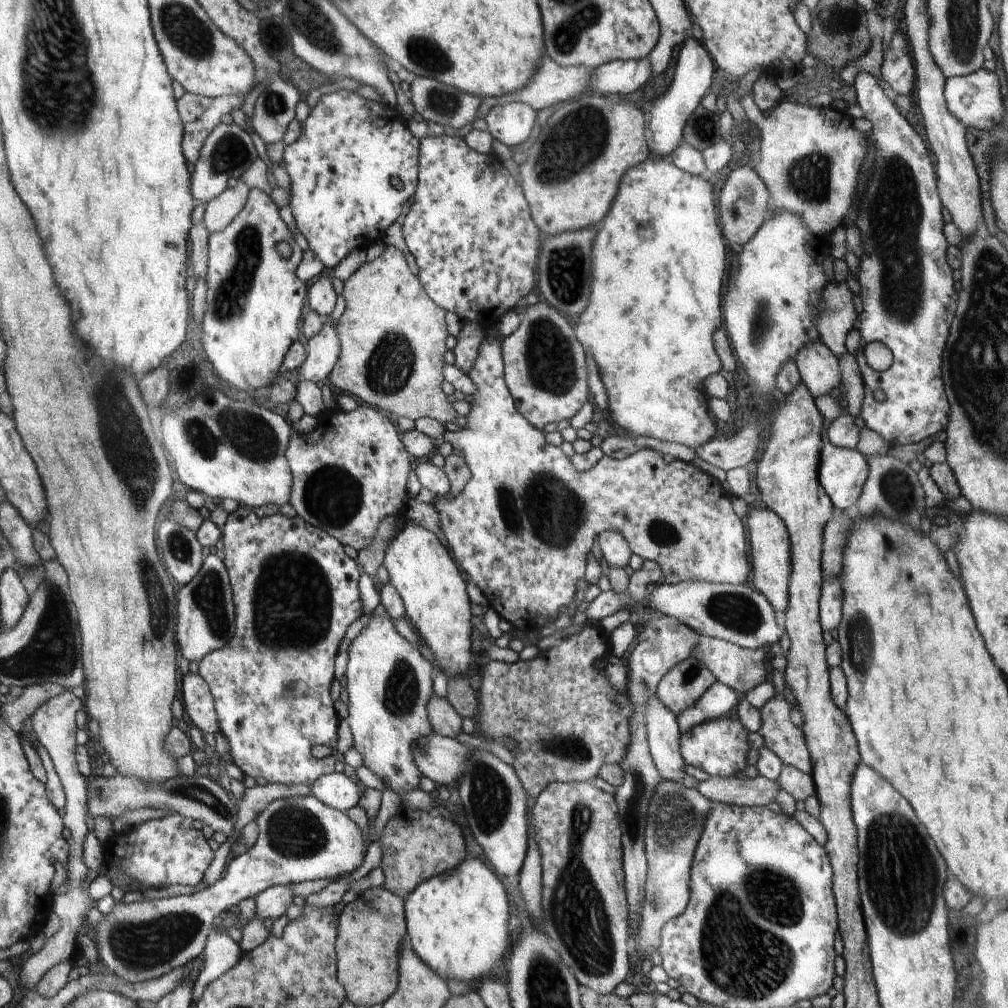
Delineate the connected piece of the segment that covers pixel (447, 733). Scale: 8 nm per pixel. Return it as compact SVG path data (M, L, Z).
M432 696L429 700L428 712L436 735L455 739L460 732L463 732L463 718L452 708L447 698Z

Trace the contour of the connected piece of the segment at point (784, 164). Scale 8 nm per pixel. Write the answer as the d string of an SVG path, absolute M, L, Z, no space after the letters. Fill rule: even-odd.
M745 95L739 102L746 116L760 128L760 160L754 166L769 189L771 209L788 210L802 216L802 222L814 235L831 235L834 229L846 224L845 216L852 205L860 165L867 150L868 133L854 127L847 110L829 107L814 107L806 101L780 102L768 112L760 111L753 101L753 95Z

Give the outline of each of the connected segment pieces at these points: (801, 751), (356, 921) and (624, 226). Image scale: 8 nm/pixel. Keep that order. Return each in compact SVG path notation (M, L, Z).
M774 668L768 673L768 681L774 686L776 694L774 694L772 700L768 700L768 702L760 708L762 724L758 730L758 734L763 738L764 748L775 752L776 756L781 757L784 761L784 764L794 766L794 768L798 768L798 770L811 775L811 758L808 747L806 746L803 730L794 726L790 720L790 712L793 706L786 700L784 695L784 690L786 690L784 675Z
M383 886L374 887L360 892L354 901L346 903L338 916L338 980L348 994L347 1000L364 1007L386 1002L400 986L401 948L407 939L405 901Z
M653 156L644 160L642 164L630 168L624 178L620 180L618 194L612 202L610 212L606 214L600 230L596 234L593 243L592 256L592 278L594 278L594 304L586 308L586 316L580 316L578 320L578 340L586 344L586 352L592 352L592 356L598 362L600 368L600 380L602 380L608 395L608 408L605 412L606 417L613 424L617 424L629 434L634 436L646 436L656 440L666 440L678 444L686 444L690 448L698 448L706 444L716 428L712 422L712 416L708 412L708 402L704 394L704 378L710 374L718 374L722 364L712 346L712 332L718 330L722 324L722 282L726 274L726 248L722 234L716 224L716 212L714 212L714 190L712 186L701 176L694 176L672 164L667 156Z

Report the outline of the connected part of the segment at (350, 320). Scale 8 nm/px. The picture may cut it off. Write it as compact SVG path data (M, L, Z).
M386 245L380 256L372 262L365 262L344 281L342 297L346 307L336 325L341 352L330 371L328 384L357 396L370 407L388 410L394 416L412 420L430 417L455 427L458 416L440 388L444 382L444 354L448 350L447 310L430 300L424 285L410 271L403 252L393 245Z

